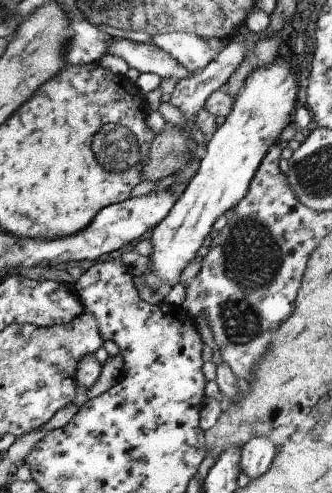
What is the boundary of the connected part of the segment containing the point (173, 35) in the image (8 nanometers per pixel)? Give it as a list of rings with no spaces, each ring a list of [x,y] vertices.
[[[194,30],[162,33],[150,37],[150,44],[156,45],[164,53],[172,55],[178,63],[182,63],[188,73],[200,72],[214,59],[214,53]]]

